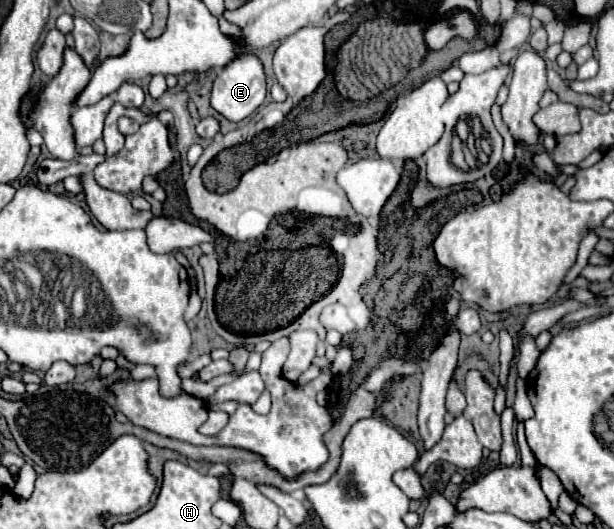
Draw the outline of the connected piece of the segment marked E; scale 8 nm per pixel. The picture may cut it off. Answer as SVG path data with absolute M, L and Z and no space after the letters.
M247 51L237 55L233 61L229 61L225 67L215 71L215 81L211 89L211 107L221 113L225 119L237 123L247 119L263 101L267 95L267 79L261 59L255 51Z

